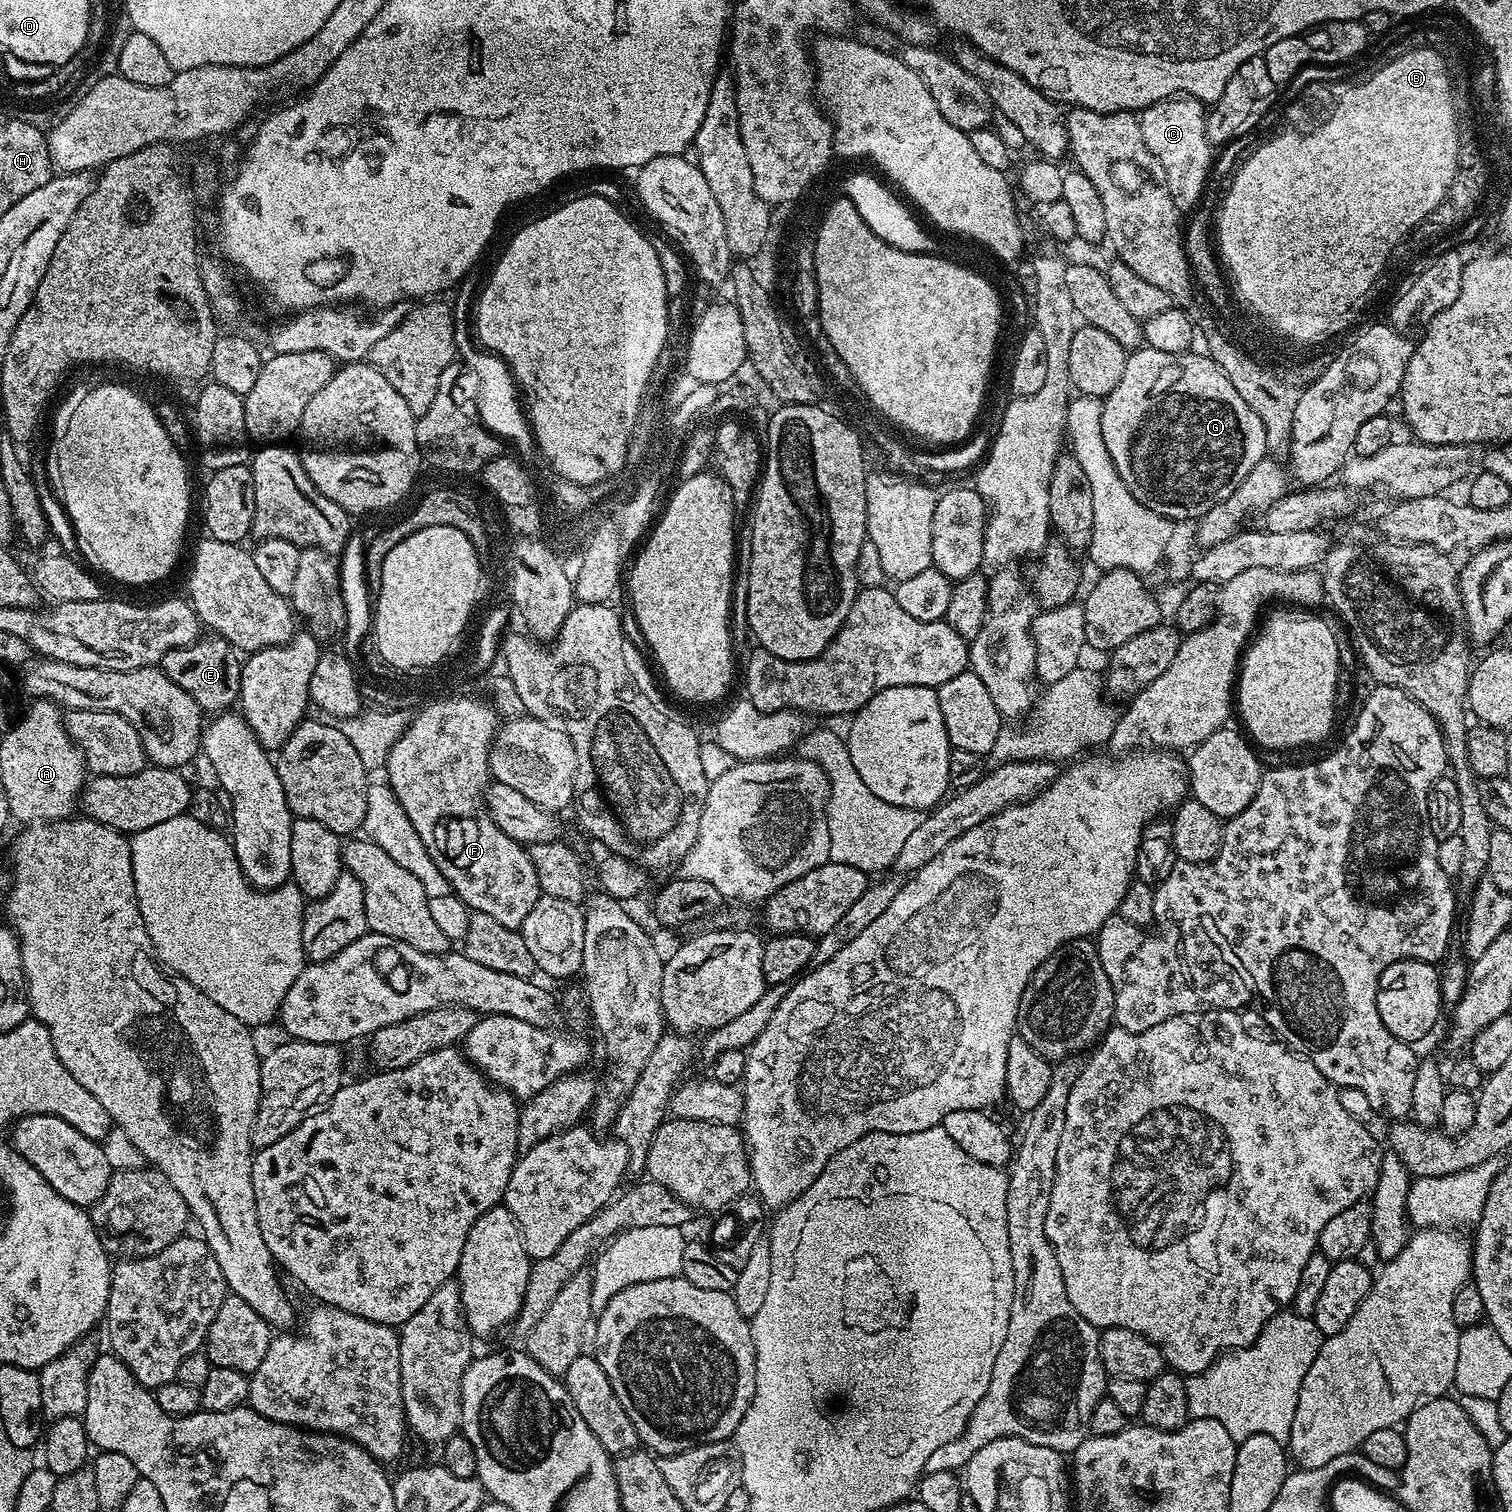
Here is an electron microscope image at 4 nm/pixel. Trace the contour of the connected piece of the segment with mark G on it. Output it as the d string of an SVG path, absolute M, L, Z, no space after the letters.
M1149 346L1135 349L1129 355L1126 370L1122 370L1122 378L1118 381L1118 386L1114 386L1114 390L1110 390L1110 394L1103 397L1102 401L1101 438L1105 442L1106 450L1109 452L1122 482L1125 483L1130 494L1138 502L1146 505L1155 514L1165 516L1166 519L1173 522L1180 520L1199 521L1201 516L1206 515L1214 506L1218 506L1218 502L1230 498L1230 494L1234 494L1234 490L1238 490L1238 486L1242 486L1246 474L1250 474L1250 470L1254 470L1254 466L1258 466L1258 462L1265 459L1268 452L1266 426L1262 424L1262 419L1258 418L1258 414L1246 402L1246 398L1242 398L1242 394L1238 394L1238 390L1227 372L1221 370L1207 354L1200 353L1199 356L1196 350L1184 353L1166 353Z

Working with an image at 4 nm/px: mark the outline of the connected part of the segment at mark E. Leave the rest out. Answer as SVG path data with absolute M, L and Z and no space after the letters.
M208 634L205 640L193 639L182 648L170 650L159 662L159 667L171 682L182 686L205 713L220 714L240 699L240 665L242 656L232 644L217 634Z

